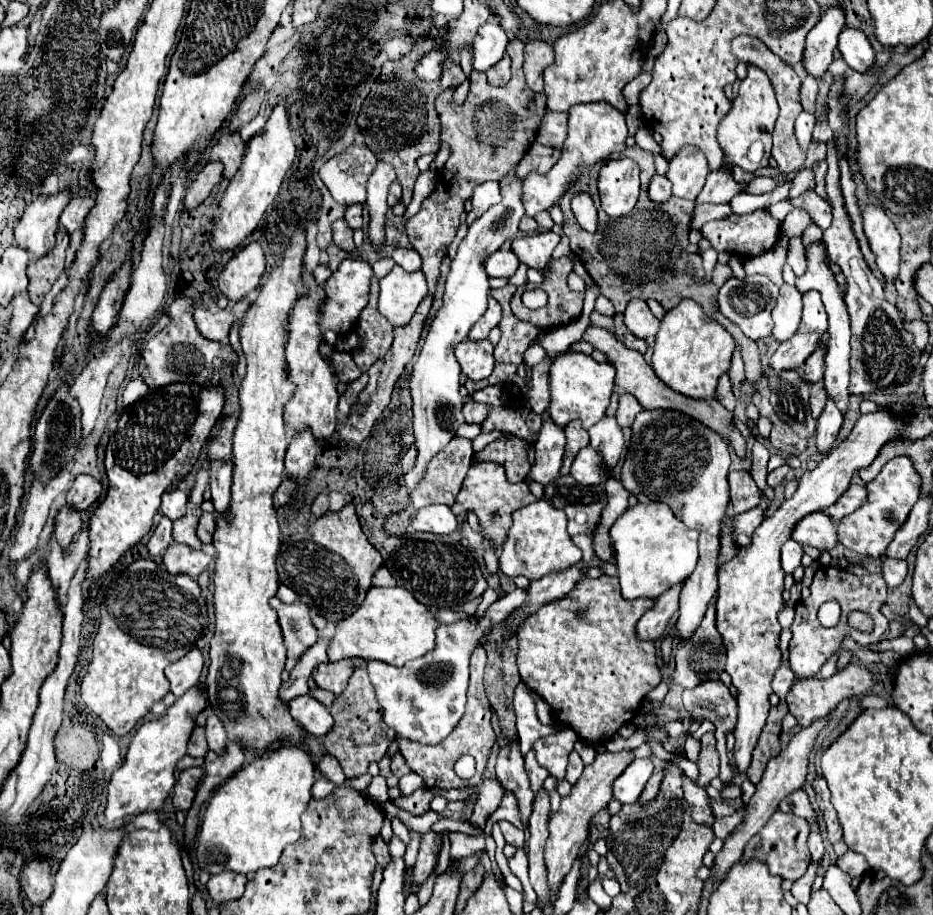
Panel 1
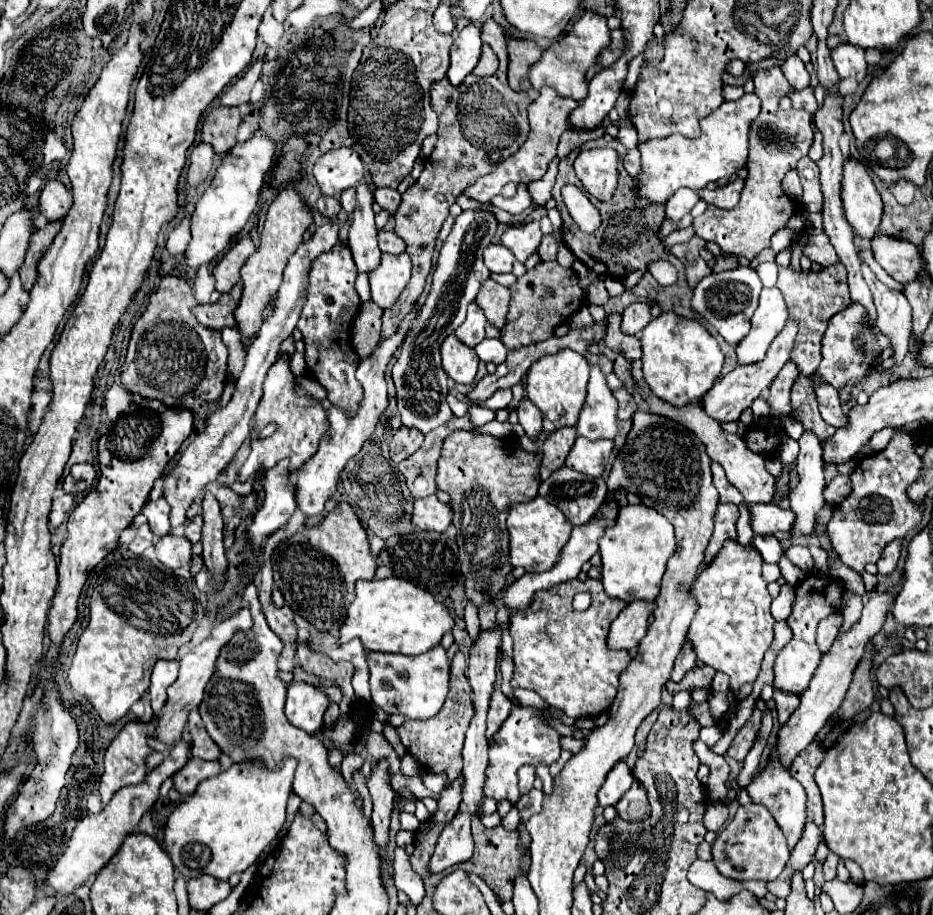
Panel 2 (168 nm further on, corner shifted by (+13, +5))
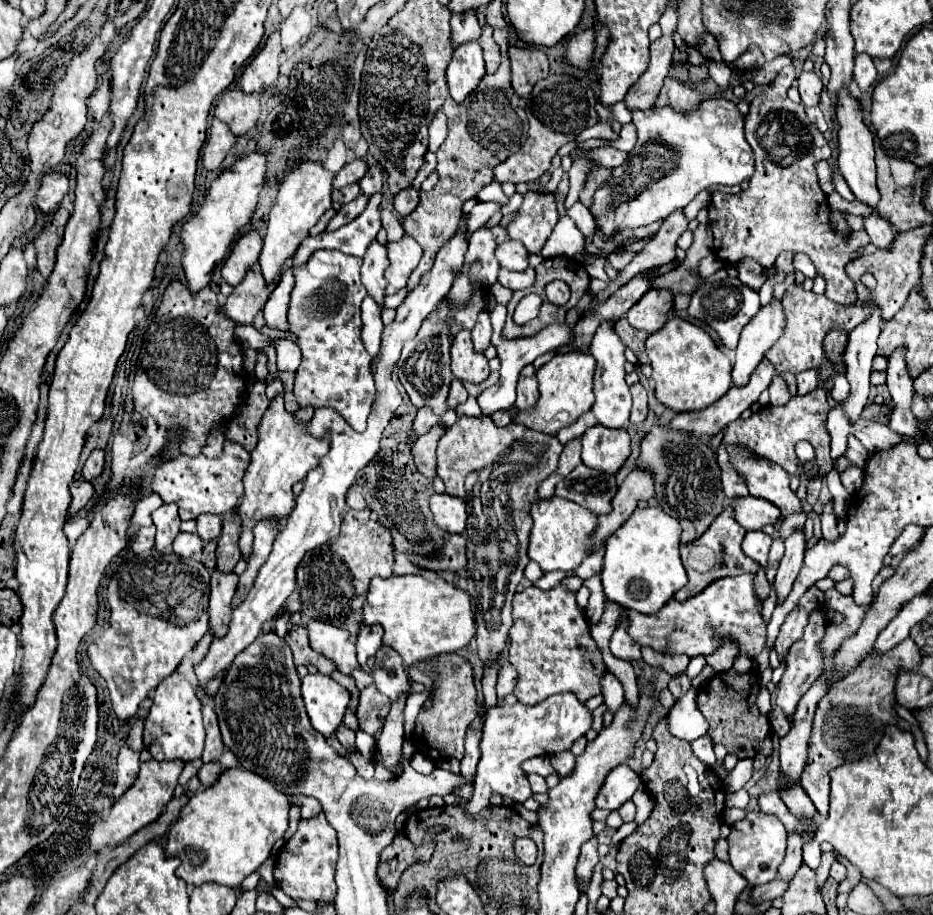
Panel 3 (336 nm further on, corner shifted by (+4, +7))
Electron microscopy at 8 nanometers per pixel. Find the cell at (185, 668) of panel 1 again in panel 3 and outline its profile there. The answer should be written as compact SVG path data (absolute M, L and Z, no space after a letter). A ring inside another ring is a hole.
M172 672L154 690L154 704L152 704L150 714L146 718L146 724L144 724L144 748L150 750L154 760L174 760L174 758L180 758L180 760L188 762L188 760L194 760L194 758L202 756L204 726L202 726L202 714L200 714L200 700L196 696L196 688L178 672Z

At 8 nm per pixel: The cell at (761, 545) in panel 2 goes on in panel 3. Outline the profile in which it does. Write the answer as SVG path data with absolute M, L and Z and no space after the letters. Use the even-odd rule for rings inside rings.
M746 532L744 540L742 540L742 550L746 552L746 556L760 562L760 565L766 569L770 544L772 544L772 536L768 536L764 532Z

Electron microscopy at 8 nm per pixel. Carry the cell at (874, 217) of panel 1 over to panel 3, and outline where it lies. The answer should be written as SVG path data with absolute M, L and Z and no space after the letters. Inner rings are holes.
M850 90L840 92L838 100L838 122L840 122L840 132L838 132L838 142L840 142L840 156L838 156L838 166L848 182L850 190L854 192L856 200L862 204L876 208L880 202L880 190L876 186L876 168L874 168L874 136L868 130L868 126L862 120L860 104L850 96Z

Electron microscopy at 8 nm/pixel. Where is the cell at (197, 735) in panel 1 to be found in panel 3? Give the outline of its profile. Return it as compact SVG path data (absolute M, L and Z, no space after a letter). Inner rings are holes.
M148 760L142 764L138 780L114 802L110 816L106 820L96 820L90 832L90 852L98 854L104 846L118 846L124 840L128 840L132 834L136 834L142 826L154 822L166 804L172 798L172 792L178 784L178 776L182 772L184 764L182 760L168 760L168 762L158 762L158 760Z

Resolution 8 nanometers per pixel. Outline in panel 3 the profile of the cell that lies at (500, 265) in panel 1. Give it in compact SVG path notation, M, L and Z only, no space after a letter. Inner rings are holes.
M506 240L498 244L496 248L496 258L502 268L506 270L526 270L528 268L528 252L522 242L516 240Z

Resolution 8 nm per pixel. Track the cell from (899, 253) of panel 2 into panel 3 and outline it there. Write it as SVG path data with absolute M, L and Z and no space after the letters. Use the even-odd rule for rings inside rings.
M872 214L872 216L868 216L864 220L864 230L868 232L872 244L876 248L880 248L880 250L890 250L894 238L898 236L898 232L892 230L890 222L884 220L884 218L880 218L880 216L876 216L876 214Z

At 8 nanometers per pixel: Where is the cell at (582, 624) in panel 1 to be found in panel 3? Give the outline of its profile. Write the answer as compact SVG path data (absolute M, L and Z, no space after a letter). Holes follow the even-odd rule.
M556 584L552 590L530 586L514 596L512 606L514 624L510 628L510 662L518 672L518 684L514 690L518 702L538 704L558 692L572 692L580 702L586 702L588 698L602 694L602 678L608 674L608 668L602 660L602 652L596 640L590 634L590 622L584 616L586 612L576 602L576 592L568 590L564 584Z

